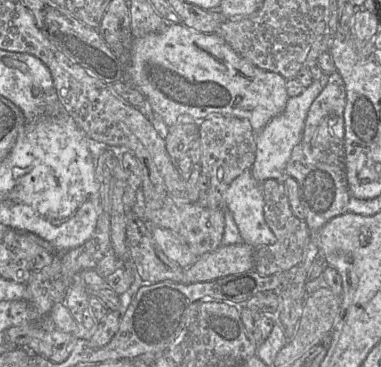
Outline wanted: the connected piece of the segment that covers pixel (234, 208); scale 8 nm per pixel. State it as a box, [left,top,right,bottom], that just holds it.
[223,170,277,249]

